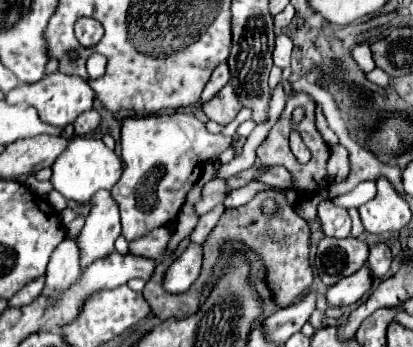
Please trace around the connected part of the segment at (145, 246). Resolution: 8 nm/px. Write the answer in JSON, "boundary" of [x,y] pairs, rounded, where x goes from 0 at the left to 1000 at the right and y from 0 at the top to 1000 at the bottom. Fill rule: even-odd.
{"boundary":[[[383,657],[368,663],[358,680],[344,680],[324,697],[315,697],[315,726],[329,738],[349,738],[349,744],[373,744],[373,749],[392,749],[402,738],[407,720],[407,697],[421,680],[421,657]]]}

